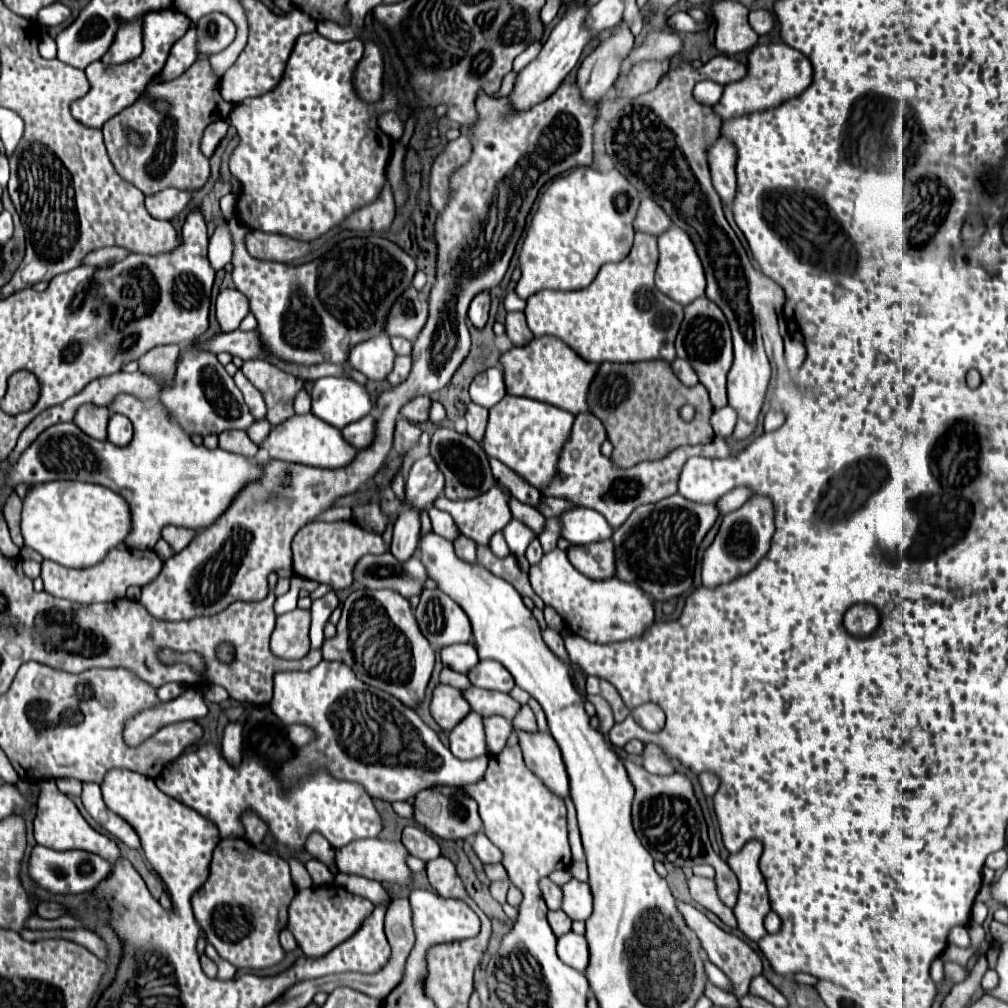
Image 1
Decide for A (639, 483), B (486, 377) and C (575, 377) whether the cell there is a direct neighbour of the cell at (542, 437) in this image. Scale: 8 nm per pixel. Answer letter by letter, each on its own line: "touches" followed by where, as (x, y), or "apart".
A: touches (560, 454)
B: touches (498, 402)
C: touches (542, 401)

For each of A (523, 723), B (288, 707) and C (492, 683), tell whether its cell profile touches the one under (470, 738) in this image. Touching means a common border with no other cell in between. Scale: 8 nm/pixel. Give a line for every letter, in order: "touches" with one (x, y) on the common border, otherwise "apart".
A: apart
B: touches (458, 757)
C: apart

